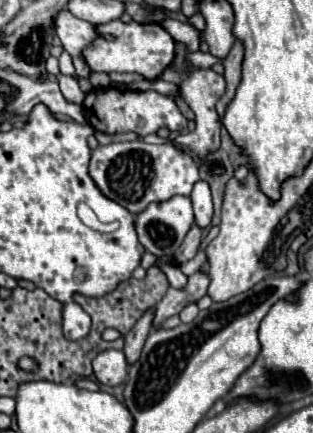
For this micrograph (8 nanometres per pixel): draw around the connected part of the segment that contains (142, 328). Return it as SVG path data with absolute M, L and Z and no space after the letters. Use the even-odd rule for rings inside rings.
M150 307L142 319L138 319L138 323L132 327L132 331L128 335L124 335L124 355L126 355L126 361L132 365L138 361L140 353L142 353L142 347L146 343L146 337L152 329L152 319L154 319L154 307Z

